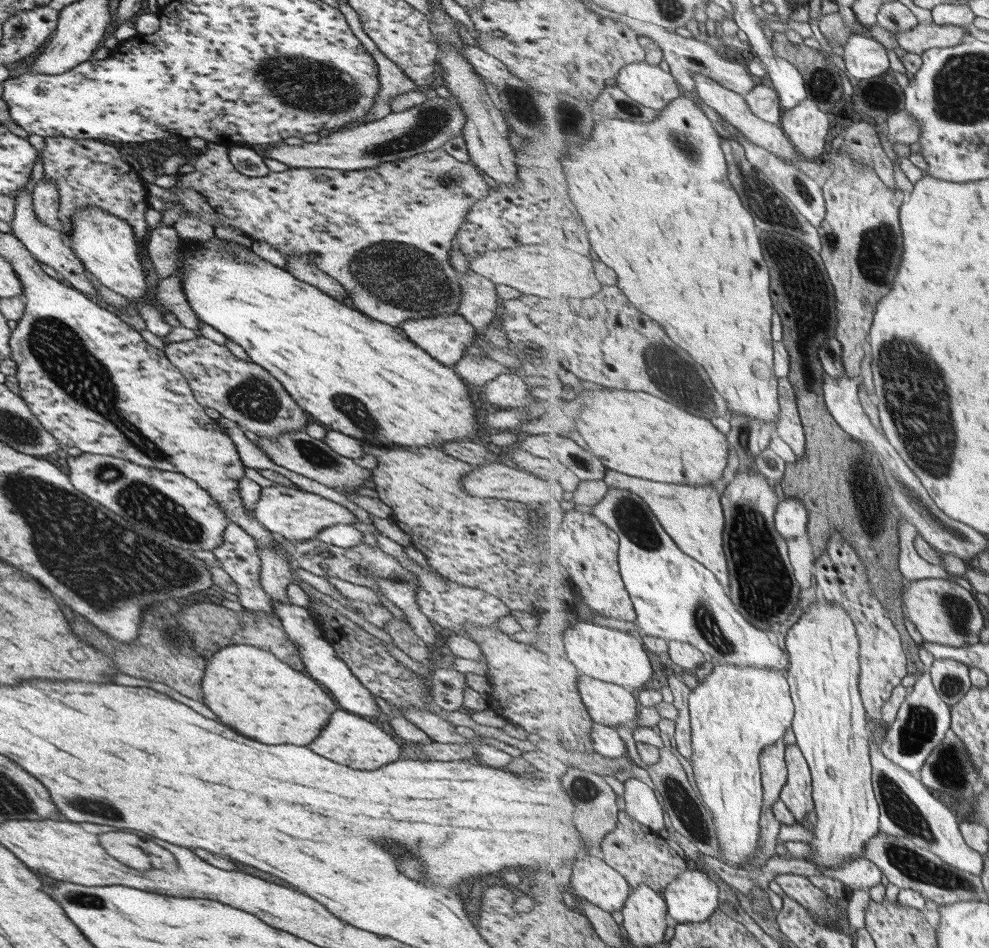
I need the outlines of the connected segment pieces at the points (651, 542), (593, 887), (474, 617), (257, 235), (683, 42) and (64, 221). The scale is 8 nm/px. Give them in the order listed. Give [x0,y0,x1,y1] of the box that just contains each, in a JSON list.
[[591,487,789,670],[566,854,632,911],[372,532,512,636],[166,142,490,327],[624,19,759,96],[42,136,150,242]]

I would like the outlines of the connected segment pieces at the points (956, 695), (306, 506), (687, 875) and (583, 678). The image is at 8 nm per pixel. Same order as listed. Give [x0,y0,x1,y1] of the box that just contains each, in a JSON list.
[[929,658,972,708],[253,485,354,542],[663,866,721,923],[579,674,640,727]]

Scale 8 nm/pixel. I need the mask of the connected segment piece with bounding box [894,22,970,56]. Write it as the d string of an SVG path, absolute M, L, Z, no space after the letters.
M933 22L930 26L917 25L913 31L894 34L895 40L905 51L918 55L932 48L947 48L957 46L970 39L965 27L952 25L937 25Z

